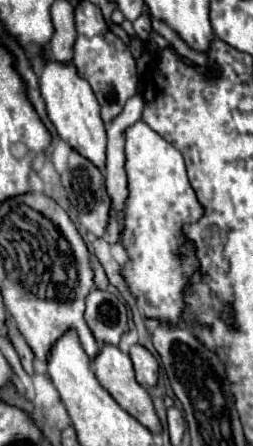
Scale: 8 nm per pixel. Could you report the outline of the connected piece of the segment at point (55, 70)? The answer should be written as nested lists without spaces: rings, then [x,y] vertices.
[[[43,55],[39,85],[41,85],[41,95],[45,99],[45,105],[47,105],[49,119],[53,121],[59,137],[65,139],[83,157],[93,161],[99,169],[103,169],[105,143],[107,143],[105,123],[99,115],[99,105],[97,105],[97,99],[93,97],[93,91],[89,89],[89,83],[83,77],[79,77],[77,67],[73,63],[57,65],[57,61],[53,61],[49,55]]]

